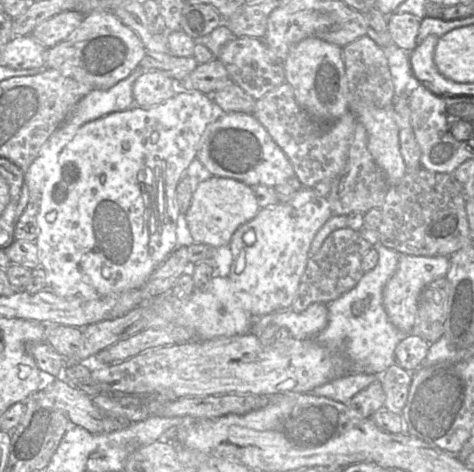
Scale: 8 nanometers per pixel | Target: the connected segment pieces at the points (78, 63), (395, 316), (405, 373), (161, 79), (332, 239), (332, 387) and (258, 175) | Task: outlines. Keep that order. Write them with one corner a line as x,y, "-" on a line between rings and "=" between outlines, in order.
94,11
84,16
80,26
66,40
47,49
46,67
93,88
107,90
139,68
146,53
147,50
138,35
124,25
112,11
=
401,253
393,276
383,289
383,305
390,322
399,330
411,333
416,328
419,296
432,281
446,276
450,267
447,256
419,256
=
394,362
381,374
380,382
385,393
384,408
395,413
402,412
407,401
412,373
=
148,70
133,84
135,104
152,107
173,97
179,90
177,83
160,70
=
340,228
330,233
319,251
309,257
298,291
288,310
302,312
312,304
329,303
352,289
365,273
361,262
365,253
372,247
360,231
352,228
=
350,372
325,384
317,386
309,393
348,403
355,394
377,379
379,379
379,376
375,374
=
229,112
215,118
201,138
196,158
211,176
233,178
249,186
275,187
295,178
290,160
253,114

